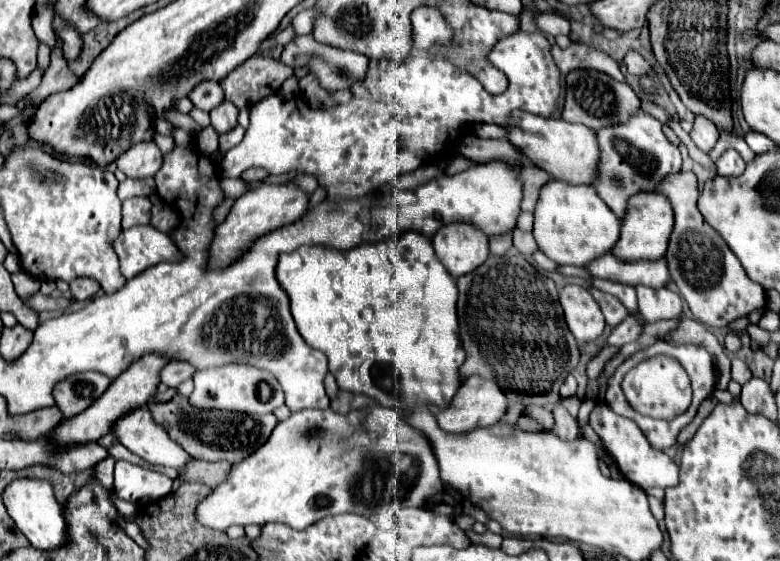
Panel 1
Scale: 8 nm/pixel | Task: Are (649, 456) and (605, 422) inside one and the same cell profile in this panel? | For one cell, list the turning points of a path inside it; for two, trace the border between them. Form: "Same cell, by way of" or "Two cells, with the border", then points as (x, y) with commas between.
Same cell, by way of (642, 454)

